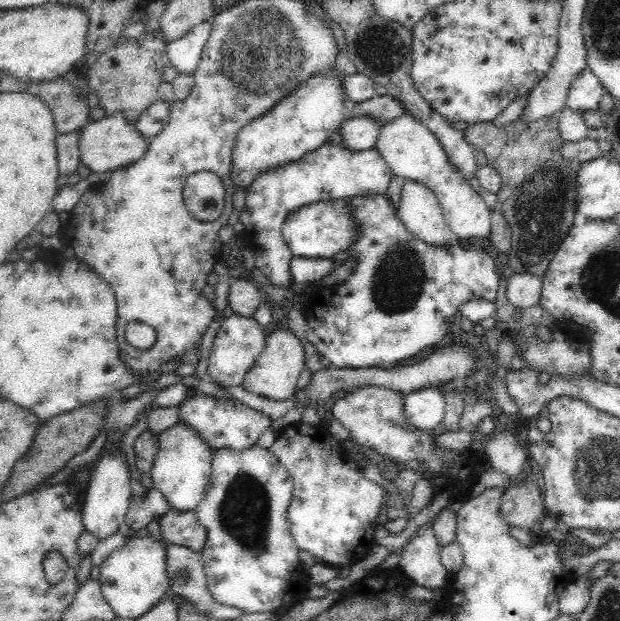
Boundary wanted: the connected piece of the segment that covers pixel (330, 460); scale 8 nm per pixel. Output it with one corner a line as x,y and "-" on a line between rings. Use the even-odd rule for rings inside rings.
299,422
287,426
276,433
275,442
269,450
280,460
293,479
292,501
286,519
295,545
316,555
318,564
333,568
341,569
362,561
376,544
374,531
378,515
386,511
386,507
389,508
387,504
389,493
386,488
368,480
358,462
349,458
343,442
336,440
329,430
320,425

